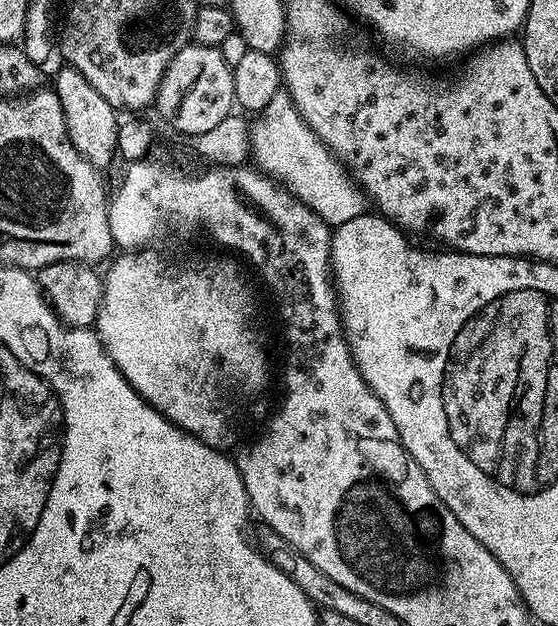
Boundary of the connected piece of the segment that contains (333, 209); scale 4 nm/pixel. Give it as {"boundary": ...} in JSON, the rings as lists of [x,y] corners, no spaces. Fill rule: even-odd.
{"boundary":[[[285,90],[272,94],[272,102],[253,117],[250,129],[250,156],[258,171],[266,173],[287,188],[324,223],[337,226],[367,211],[365,192],[354,183],[346,167],[320,142],[318,135],[304,122],[292,98]]]}

